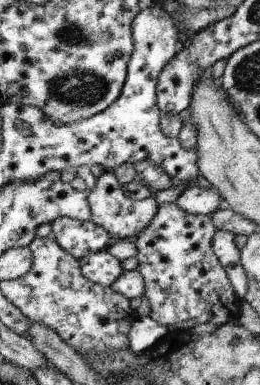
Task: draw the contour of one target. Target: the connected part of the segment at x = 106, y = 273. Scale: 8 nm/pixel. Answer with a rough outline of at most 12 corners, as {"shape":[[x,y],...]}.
{"shape":[[106,250],[78,260],[82,275],[112,285],[125,271]]}

